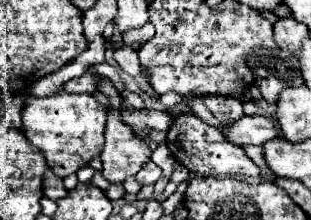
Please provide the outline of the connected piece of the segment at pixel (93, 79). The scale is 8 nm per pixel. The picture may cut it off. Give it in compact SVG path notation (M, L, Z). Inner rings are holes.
M83 74L79 78L71 78L69 82L65 82L65 90L67 92L87 92L87 94L95 94L99 90L99 80L101 76L93 76L93 74Z

